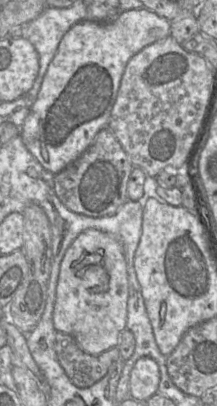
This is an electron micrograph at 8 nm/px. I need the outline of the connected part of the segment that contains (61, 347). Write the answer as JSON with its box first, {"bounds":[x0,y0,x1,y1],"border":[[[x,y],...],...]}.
{"bounds":[55,332,121,388],"border":[[[56,332],[55,352],[70,381],[79,388],[87,388],[102,379],[110,366],[121,358],[118,347],[98,355],[84,352],[69,334]]]}

